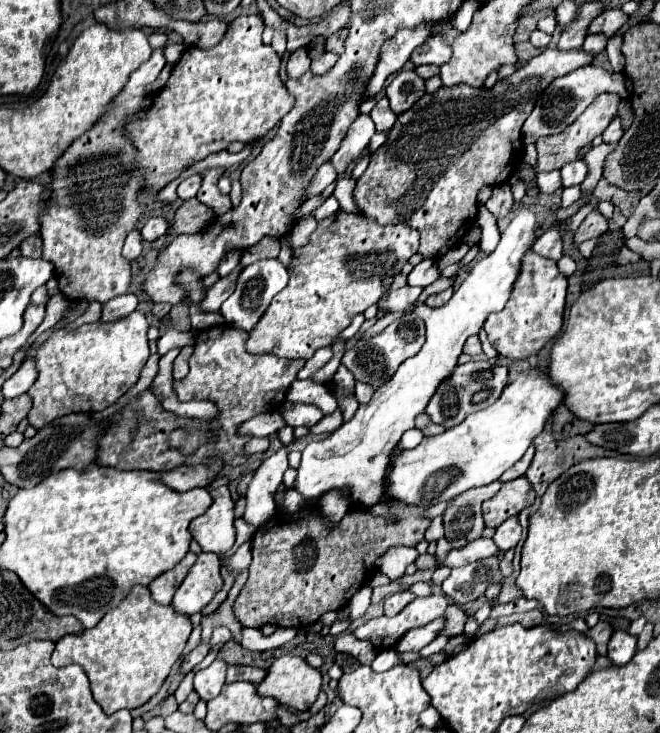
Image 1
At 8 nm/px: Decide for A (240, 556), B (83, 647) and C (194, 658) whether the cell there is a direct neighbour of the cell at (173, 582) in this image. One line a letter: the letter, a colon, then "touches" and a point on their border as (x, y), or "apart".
A: apart
B: touches (154, 599)
C: apart

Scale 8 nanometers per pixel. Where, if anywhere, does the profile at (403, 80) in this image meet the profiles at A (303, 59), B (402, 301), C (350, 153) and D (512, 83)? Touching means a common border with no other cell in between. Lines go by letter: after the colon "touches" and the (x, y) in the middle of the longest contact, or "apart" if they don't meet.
A: apart
B: apart
C: apart
D: touches (412, 106)

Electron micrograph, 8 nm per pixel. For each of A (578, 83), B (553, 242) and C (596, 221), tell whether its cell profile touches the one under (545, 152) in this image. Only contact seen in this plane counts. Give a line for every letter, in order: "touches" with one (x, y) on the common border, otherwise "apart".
A: touches (579, 115)
B: apart
C: apart

